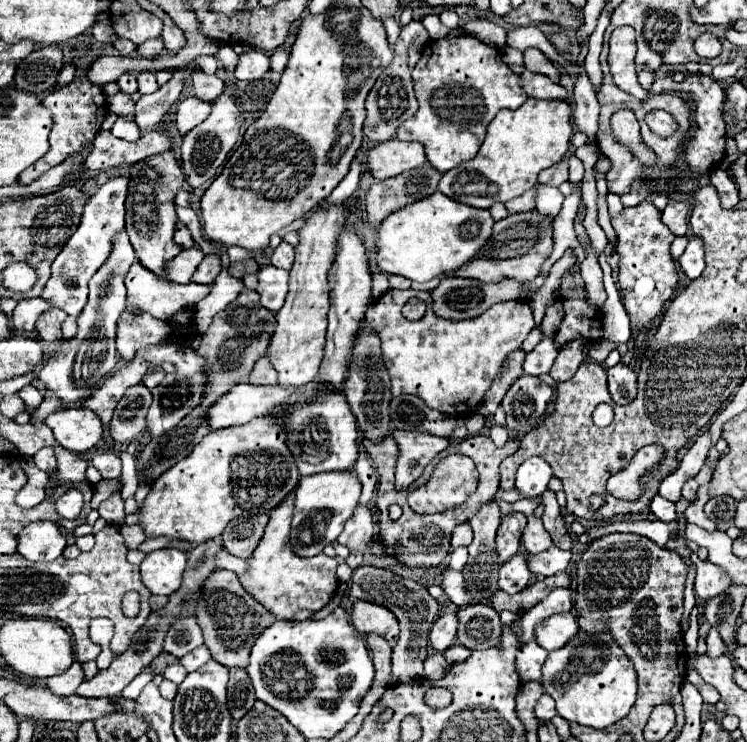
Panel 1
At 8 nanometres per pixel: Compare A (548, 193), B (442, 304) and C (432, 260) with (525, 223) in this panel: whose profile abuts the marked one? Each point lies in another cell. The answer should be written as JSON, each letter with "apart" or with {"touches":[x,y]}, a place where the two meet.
{"A":{"touches":[542,215]},"B":{"touches":[477,280]},"C":{"touches":[470,258]}}

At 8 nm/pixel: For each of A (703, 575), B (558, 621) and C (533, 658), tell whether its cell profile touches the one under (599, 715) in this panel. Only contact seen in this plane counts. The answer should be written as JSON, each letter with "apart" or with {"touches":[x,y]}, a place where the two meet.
{"A":"apart","B":{"touches":[565,644]},"C":{"touches":[542,666]}}

